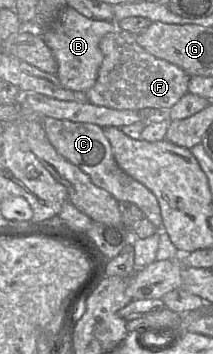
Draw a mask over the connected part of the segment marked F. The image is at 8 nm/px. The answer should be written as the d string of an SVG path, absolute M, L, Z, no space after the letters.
M117 29L101 39L99 48L103 61L94 86L86 92L88 102L93 105L116 110L169 110L188 92L188 81L191 77L176 65L147 53L136 43L135 34Z

